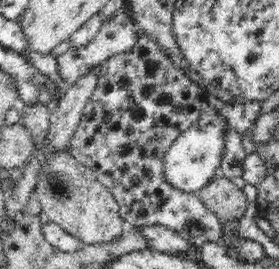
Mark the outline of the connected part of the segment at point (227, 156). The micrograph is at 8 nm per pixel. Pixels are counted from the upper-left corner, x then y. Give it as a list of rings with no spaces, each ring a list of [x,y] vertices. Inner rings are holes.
[[[231,127],[228,128],[225,132],[225,145],[221,154],[219,172],[223,172],[224,176],[240,190],[246,186],[246,181],[242,178],[241,164],[247,155],[240,145],[240,134]]]

